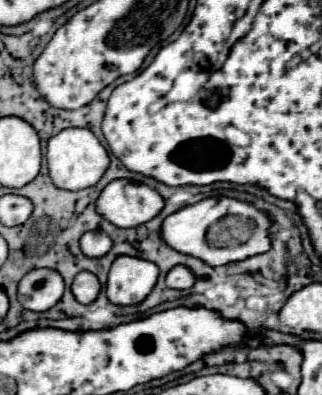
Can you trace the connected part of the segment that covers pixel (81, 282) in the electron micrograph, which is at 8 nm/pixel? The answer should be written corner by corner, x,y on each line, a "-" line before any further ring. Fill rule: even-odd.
82,271
76,275
72,285
72,295
76,297
78,303
90,305
92,301
96,301
98,293
100,293
100,283
98,279
94,279
94,275
90,275
88,271

